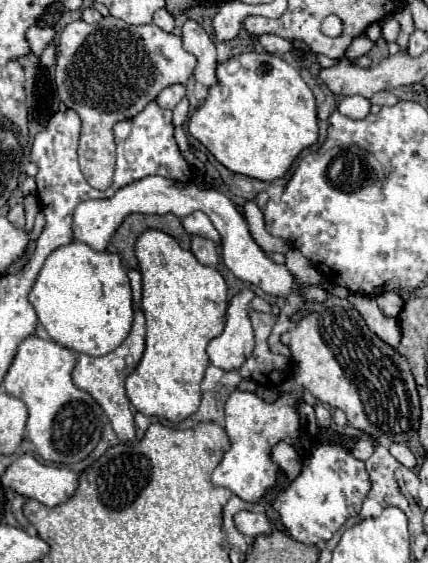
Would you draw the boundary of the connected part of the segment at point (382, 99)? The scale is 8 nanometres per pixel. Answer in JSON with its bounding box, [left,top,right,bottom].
[370,91,400,107]

